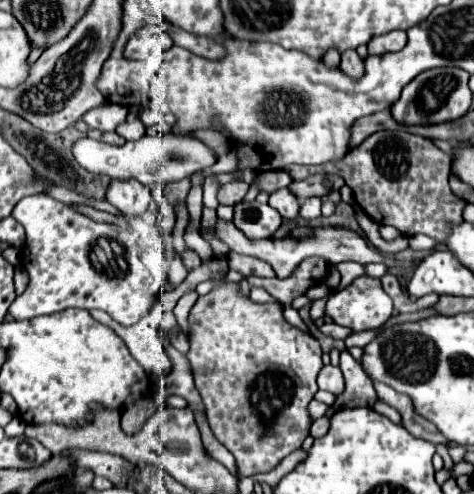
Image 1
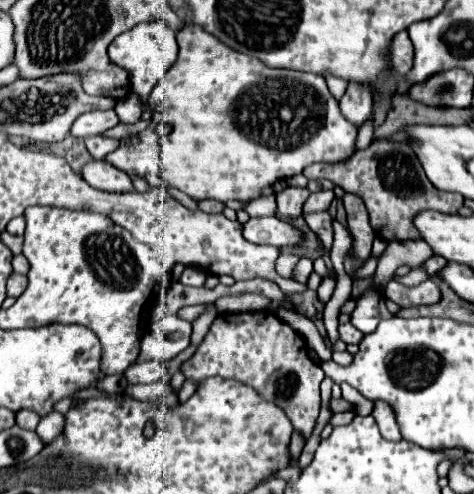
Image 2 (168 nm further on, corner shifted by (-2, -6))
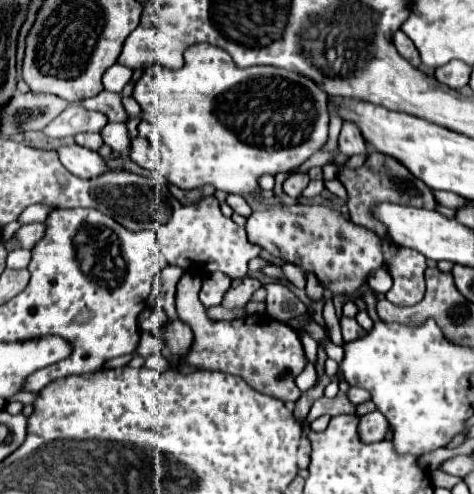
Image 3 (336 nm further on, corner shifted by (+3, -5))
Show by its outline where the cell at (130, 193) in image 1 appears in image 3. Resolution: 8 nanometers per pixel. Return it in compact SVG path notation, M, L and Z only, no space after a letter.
M59 146L57 148L57 156L59 156L59 162L75 176L81 176L81 178L95 178L103 172L107 172L105 168L105 160L93 152L93 150L87 150L83 146Z

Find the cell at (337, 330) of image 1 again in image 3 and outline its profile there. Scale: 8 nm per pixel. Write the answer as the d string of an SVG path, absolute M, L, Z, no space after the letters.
M341 318L341 332L343 332L343 340L345 342L353 342L353 340L357 340L357 338L361 338L361 336L365 336L367 332L357 324L357 320L355 318Z

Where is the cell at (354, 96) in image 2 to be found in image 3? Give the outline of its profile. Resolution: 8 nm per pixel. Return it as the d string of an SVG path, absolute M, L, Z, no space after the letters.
M345 122L343 128L341 128L341 134L339 134L339 146L337 150L345 156L353 156L353 154L369 154L367 150L367 144L363 140L363 136L359 134L359 128L351 122Z

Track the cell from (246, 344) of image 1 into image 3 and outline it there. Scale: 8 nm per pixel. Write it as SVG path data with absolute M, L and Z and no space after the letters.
M188 272L183 274L177 284L177 314L195 334L193 348L185 362L189 366L241 376L249 382L249 386L263 394L281 398L283 402L297 402L301 390L297 388L295 378L303 372L307 364L305 350L297 330L267 314L243 316L231 322L209 320L205 307L199 302L201 285L202 279Z

